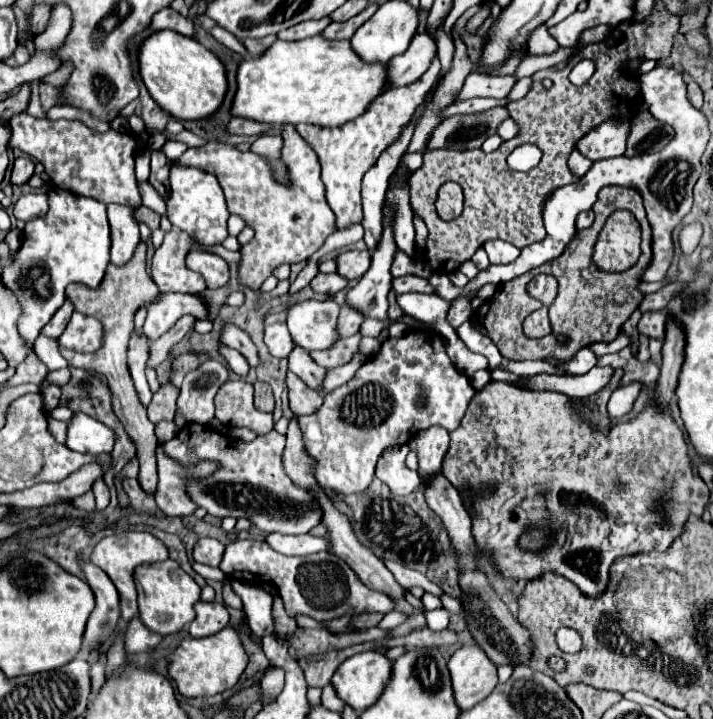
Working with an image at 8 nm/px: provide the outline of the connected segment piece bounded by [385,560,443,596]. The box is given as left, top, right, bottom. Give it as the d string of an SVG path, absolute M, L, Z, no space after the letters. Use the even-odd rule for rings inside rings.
M385 562L385 566L393 572L393 576L397 578L397 582L405 588L411 588L411 586L421 586L425 592L431 592L435 596L441 596L441 588L435 584L435 582L429 582L427 576L423 576L421 572L413 570L413 568L407 568L407 566L401 566L401 564L395 564L395 562Z

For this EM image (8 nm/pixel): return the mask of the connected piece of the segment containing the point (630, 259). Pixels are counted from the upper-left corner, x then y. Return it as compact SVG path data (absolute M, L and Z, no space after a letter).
M613 212L595 244L593 260L605 272L629 270L639 258L641 230L631 212Z

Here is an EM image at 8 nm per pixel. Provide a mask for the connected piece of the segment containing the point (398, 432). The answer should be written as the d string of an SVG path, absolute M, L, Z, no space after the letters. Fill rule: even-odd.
M407 332L403 338L387 338L381 352L365 362L347 384L331 390L315 414L297 418L305 450L315 460L315 480L321 488L331 488L339 494L359 494L367 490L375 478L375 464L387 448L407 444L411 436L429 426L441 426L449 432L455 430L473 396L475 390L469 378L461 376L449 360L439 332Z

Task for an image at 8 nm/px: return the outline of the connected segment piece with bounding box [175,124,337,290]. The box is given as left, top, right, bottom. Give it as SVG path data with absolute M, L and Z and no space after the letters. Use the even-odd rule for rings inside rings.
M285 124L281 136L281 154L285 166L289 168L293 186L267 182L267 172L235 172L235 146L231 144L207 142L203 148L185 150L185 154L175 160L177 164L199 166L207 172L213 172L225 192L229 212L241 216L245 224L255 230L253 240L241 248L239 262L239 282L251 290L259 290L277 266L309 260L311 254L323 246L327 236L337 230L333 210L325 200L325 186L321 184L321 166L317 154L305 140L301 140L301 134L295 130L295 126Z

